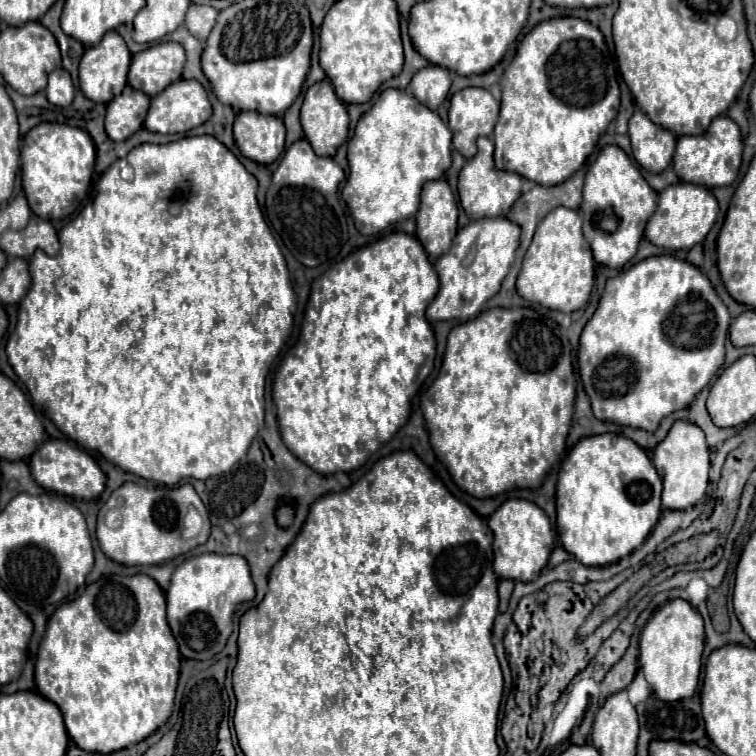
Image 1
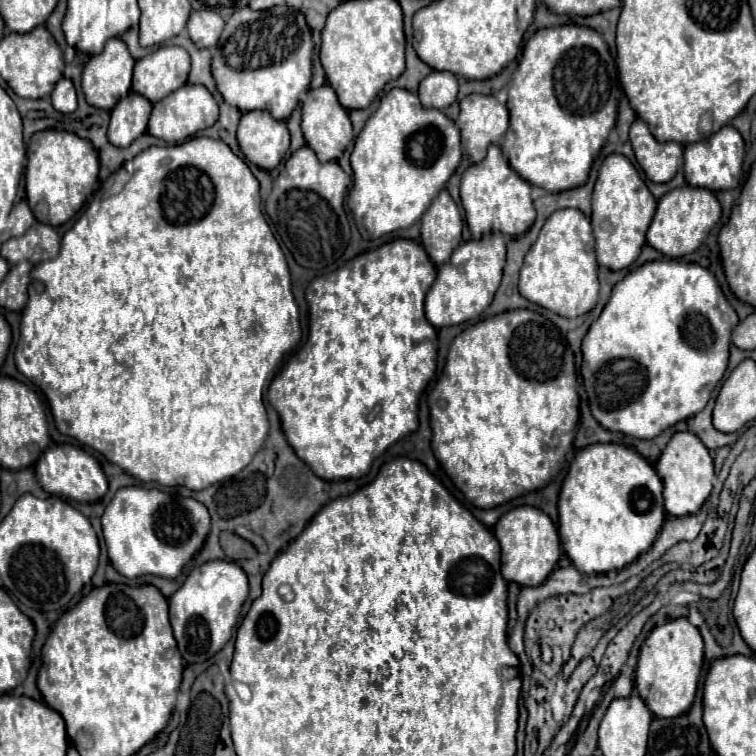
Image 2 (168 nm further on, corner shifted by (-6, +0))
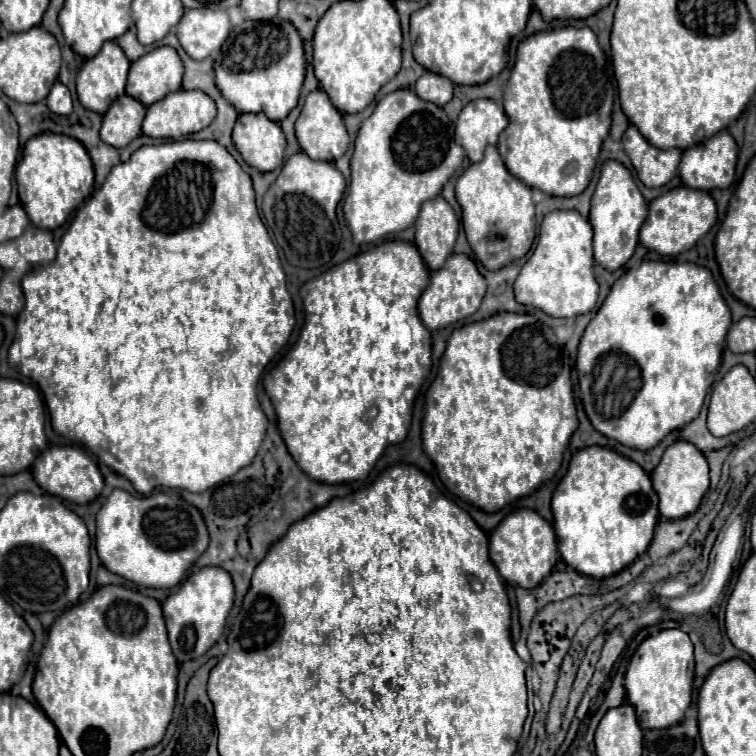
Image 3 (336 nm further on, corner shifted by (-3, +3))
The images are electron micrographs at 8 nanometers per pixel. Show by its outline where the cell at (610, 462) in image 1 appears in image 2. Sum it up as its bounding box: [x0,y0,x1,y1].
[559,443,663,573]

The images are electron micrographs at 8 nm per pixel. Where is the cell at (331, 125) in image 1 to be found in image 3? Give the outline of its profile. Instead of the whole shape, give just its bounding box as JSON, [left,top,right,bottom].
[296,88,350,162]

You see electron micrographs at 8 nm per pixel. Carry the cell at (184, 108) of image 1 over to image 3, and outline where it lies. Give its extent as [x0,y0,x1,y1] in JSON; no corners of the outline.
[142,90,216,140]

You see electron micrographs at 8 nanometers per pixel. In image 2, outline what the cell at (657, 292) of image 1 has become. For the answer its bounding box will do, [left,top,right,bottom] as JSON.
[581,261,737,439]

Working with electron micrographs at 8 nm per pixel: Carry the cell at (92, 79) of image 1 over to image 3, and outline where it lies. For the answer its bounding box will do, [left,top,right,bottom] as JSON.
[76,42,130,114]

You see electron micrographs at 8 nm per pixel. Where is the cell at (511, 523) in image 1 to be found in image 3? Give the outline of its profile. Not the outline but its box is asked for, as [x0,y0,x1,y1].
[490,510,558,588]

